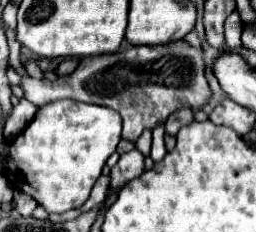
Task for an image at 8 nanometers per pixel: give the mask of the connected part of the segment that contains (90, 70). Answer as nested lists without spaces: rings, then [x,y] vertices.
[[[187,41],[151,47],[137,45],[109,55],[85,57],[67,77],[49,81],[23,75],[21,87],[25,91],[25,99],[37,107],[43,107],[49,101],[73,99],[115,109],[123,119],[121,137],[127,141],[137,141],[143,129],[155,129],[159,123],[165,123],[167,117],[177,109],[203,109],[211,99],[211,89],[205,79],[203,49],[191,47]]]

